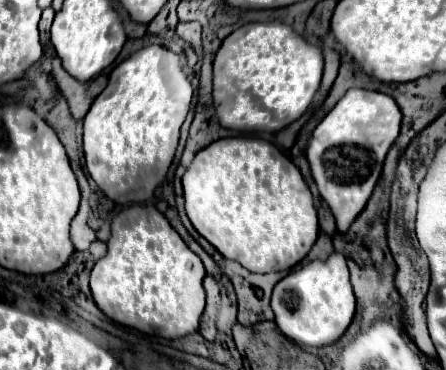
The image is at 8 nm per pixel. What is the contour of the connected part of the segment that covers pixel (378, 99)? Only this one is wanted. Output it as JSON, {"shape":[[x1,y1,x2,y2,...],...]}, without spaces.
{"shape":[[349,89,345,97,315,127,305,155,317,189,333,211,337,229,341,233,347,231,347,227,369,201,381,175,385,155,399,137,399,127,401,111,397,103,385,93,365,89]]}

